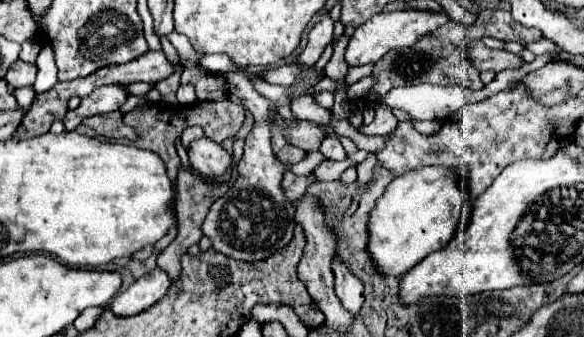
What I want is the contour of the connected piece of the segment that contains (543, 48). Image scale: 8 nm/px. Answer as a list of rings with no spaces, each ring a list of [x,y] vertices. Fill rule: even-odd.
[[[541,37],[541,39],[537,39],[537,41],[527,43],[527,49],[529,49],[529,51],[533,51],[535,55],[543,55],[543,53],[553,53],[553,55],[555,55],[555,45],[553,45],[551,41],[547,41],[545,37]]]

